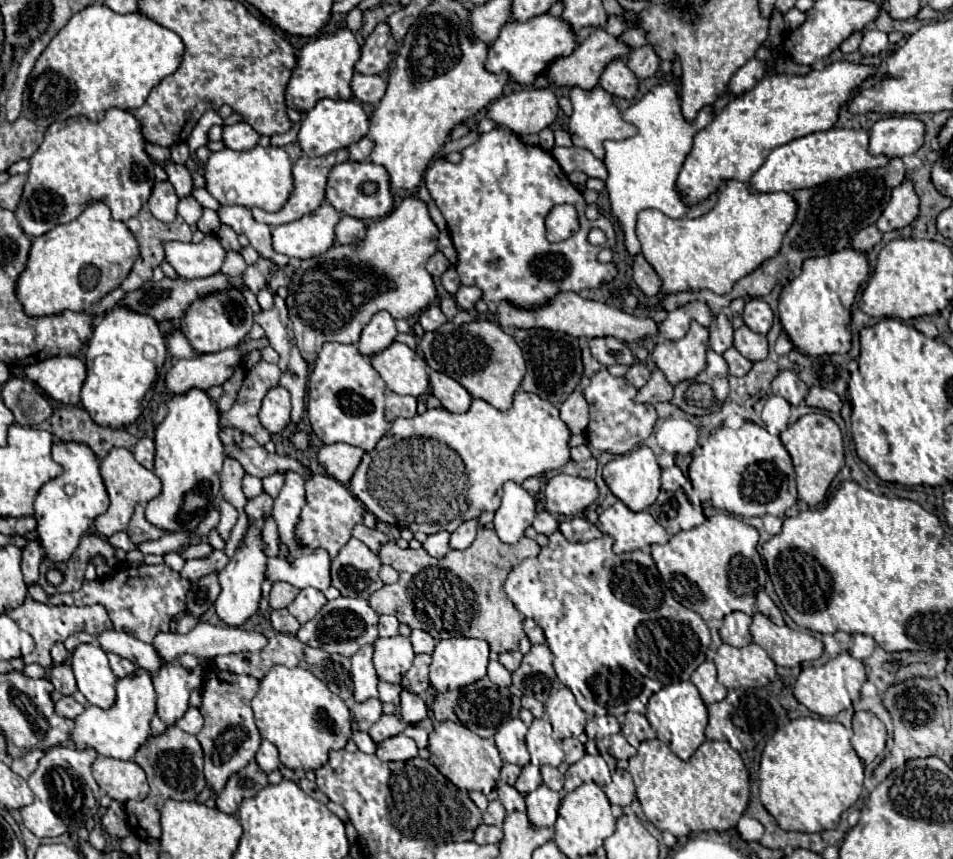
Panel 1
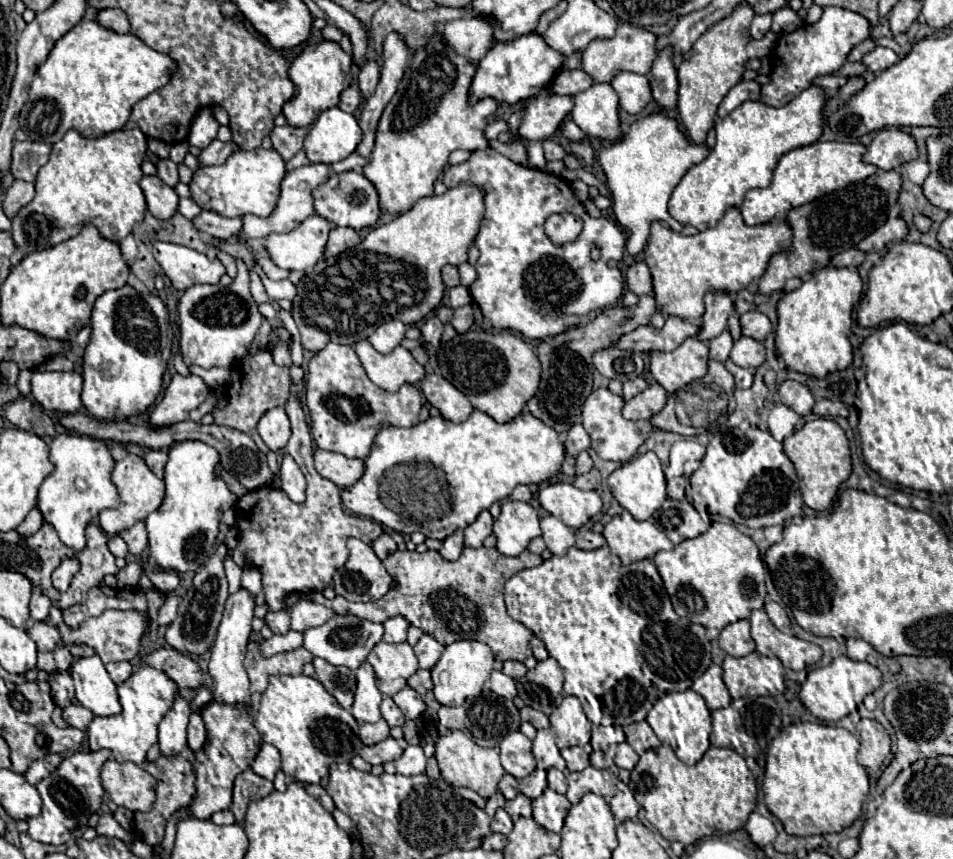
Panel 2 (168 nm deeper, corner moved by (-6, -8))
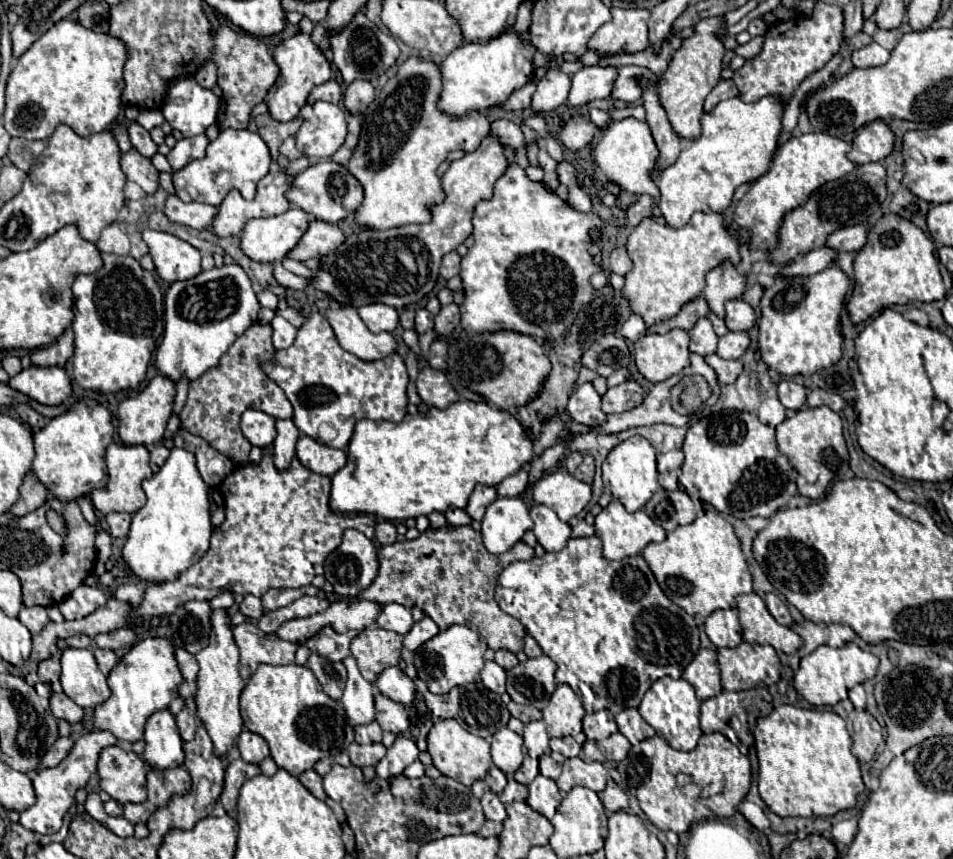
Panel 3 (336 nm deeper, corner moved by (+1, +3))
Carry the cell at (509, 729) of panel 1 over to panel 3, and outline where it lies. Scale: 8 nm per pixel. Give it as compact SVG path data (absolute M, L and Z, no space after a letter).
M499 729L493 737L491 737L491 757L493 763L505 773L505 775L513 775L523 761L523 737L505 729Z

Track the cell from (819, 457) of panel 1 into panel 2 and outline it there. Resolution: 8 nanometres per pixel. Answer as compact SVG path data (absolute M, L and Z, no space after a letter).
M830 418L810 420L798 432L794 432L792 436L784 440L784 452L796 466L796 474L800 479L799 490L802 492L804 502L816 512L831 509L838 495L840 484L848 480L852 472L850 448L848 448L848 438L844 430Z

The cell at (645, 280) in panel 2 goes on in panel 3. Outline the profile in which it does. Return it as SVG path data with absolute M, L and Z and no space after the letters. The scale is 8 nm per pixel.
M617 247L617 249L611 251L611 255L609 255L609 269L611 269L613 273L625 275L625 273L629 273L631 267L633 267L633 263L629 261L625 247Z

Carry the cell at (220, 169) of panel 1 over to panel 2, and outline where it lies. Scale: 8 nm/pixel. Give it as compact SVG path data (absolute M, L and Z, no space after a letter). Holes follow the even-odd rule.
M240 150L234 152L224 164L220 166L204 166L194 172L194 178L190 182L190 190L194 200L204 208L218 212L220 216L234 218L244 214L256 214L260 218L270 216L276 210L278 196L280 196L280 184L286 176L286 166L282 156L276 150ZM202 194L208 196L208 202L202 202Z

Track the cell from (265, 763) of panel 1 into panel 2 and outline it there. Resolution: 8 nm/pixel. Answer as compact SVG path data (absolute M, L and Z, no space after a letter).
M262 744L256 760L252 762L252 770L268 780L274 780L280 770L280 752L272 744Z

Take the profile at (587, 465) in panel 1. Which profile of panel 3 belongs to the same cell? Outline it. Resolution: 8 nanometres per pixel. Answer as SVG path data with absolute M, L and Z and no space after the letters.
M585 453L583 463L577 467L577 471L575 471L573 475L575 475L579 481L587 483L587 485L591 485L591 483L593 483L593 475L595 475L595 461L593 461L593 457L591 457L589 453Z

